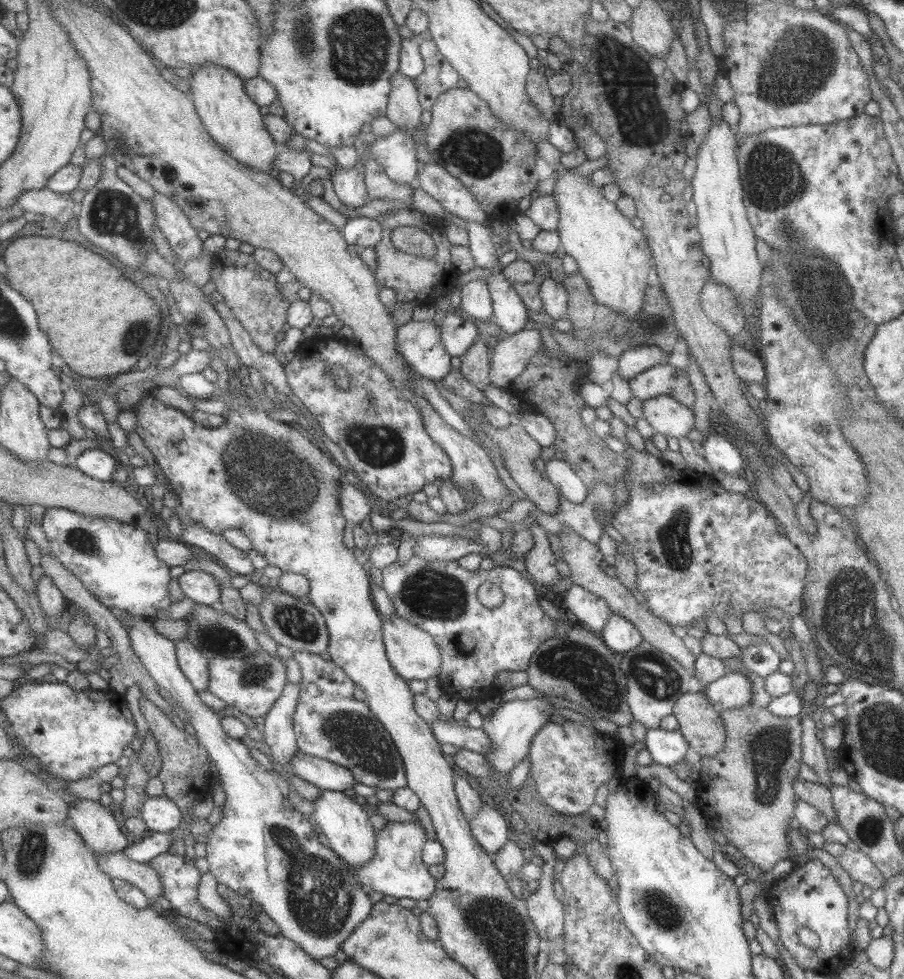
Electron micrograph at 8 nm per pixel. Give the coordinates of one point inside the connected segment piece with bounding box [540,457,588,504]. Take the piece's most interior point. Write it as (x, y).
(558, 472)

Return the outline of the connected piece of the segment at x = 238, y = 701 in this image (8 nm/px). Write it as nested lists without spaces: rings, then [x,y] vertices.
[[[261,650],[257,656],[247,657],[247,659],[213,658],[210,660],[209,668],[208,691],[251,718],[266,716],[272,710],[273,703],[279,698],[287,683],[285,661],[265,650]]]

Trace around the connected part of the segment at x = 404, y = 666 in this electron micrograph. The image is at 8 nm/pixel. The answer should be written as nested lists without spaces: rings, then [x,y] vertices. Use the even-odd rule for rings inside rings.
[[[395,614],[391,618],[383,617],[382,619],[382,642],[387,661],[403,680],[426,681],[428,678],[437,676],[440,667],[440,653],[433,637],[428,632],[413,626]]]

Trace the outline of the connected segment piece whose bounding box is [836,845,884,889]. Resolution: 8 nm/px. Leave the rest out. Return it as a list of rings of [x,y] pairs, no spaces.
[[[845,845],[843,853],[836,858],[851,880],[857,880],[872,889],[879,888],[884,881],[882,874],[871,859],[852,845]]]

